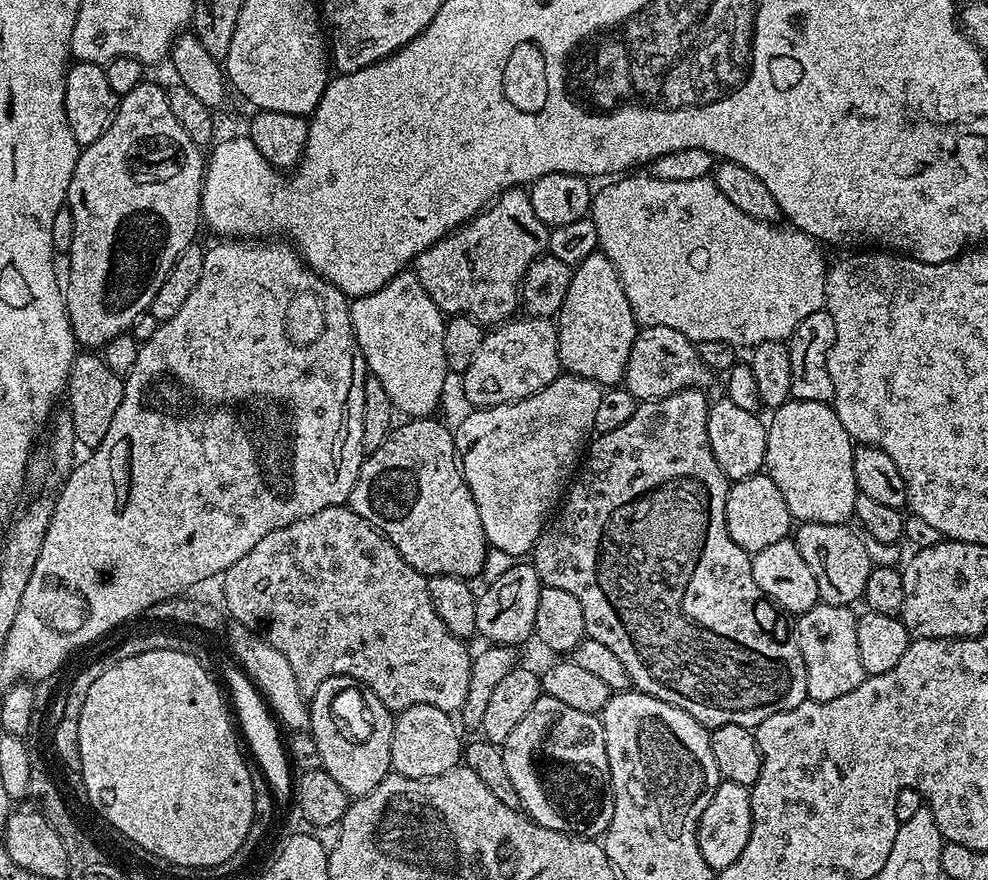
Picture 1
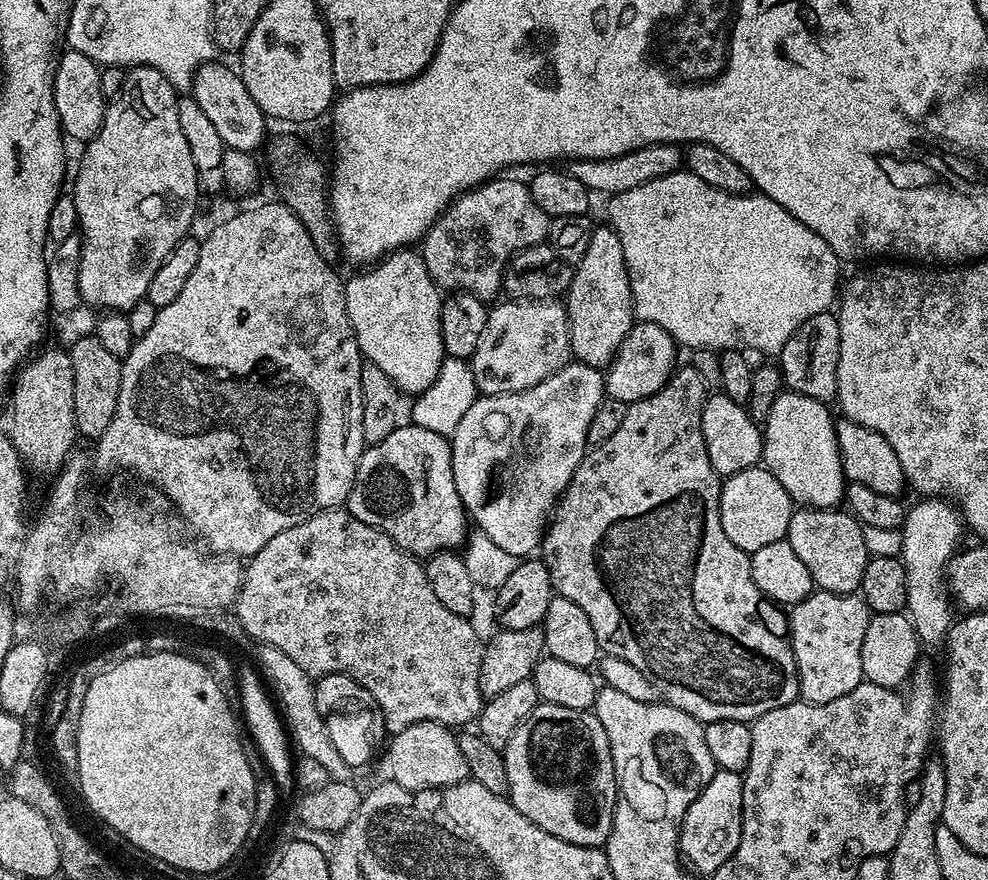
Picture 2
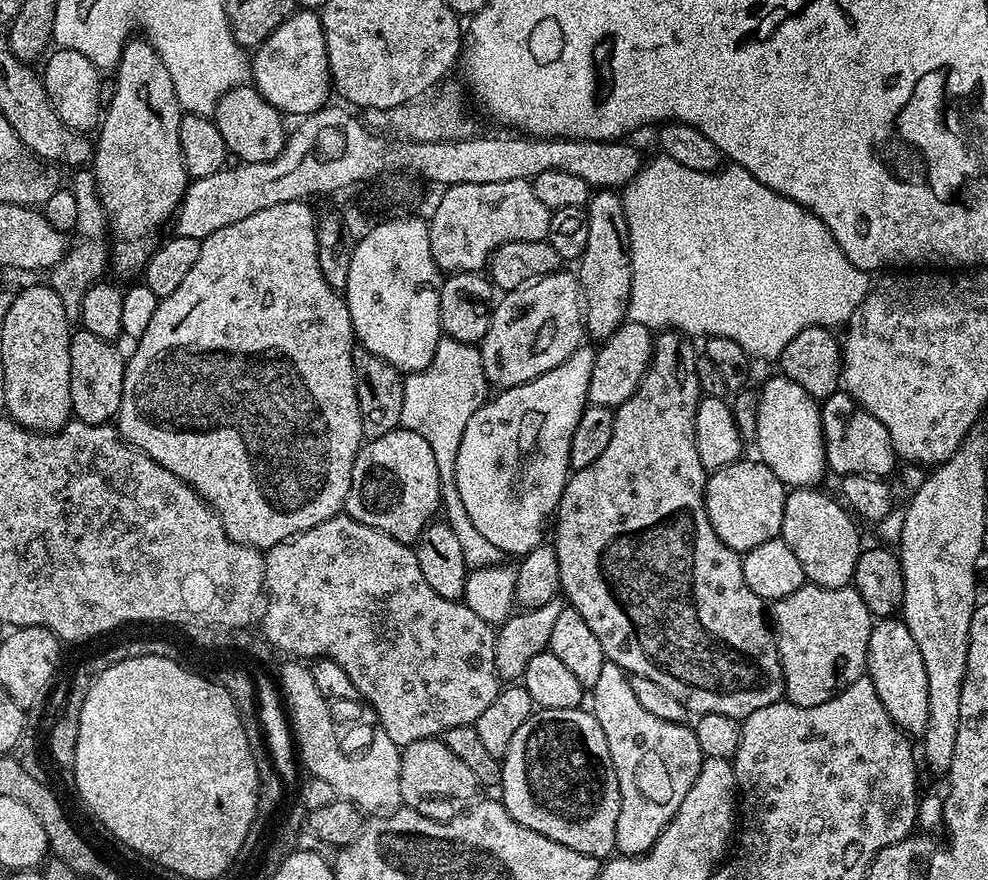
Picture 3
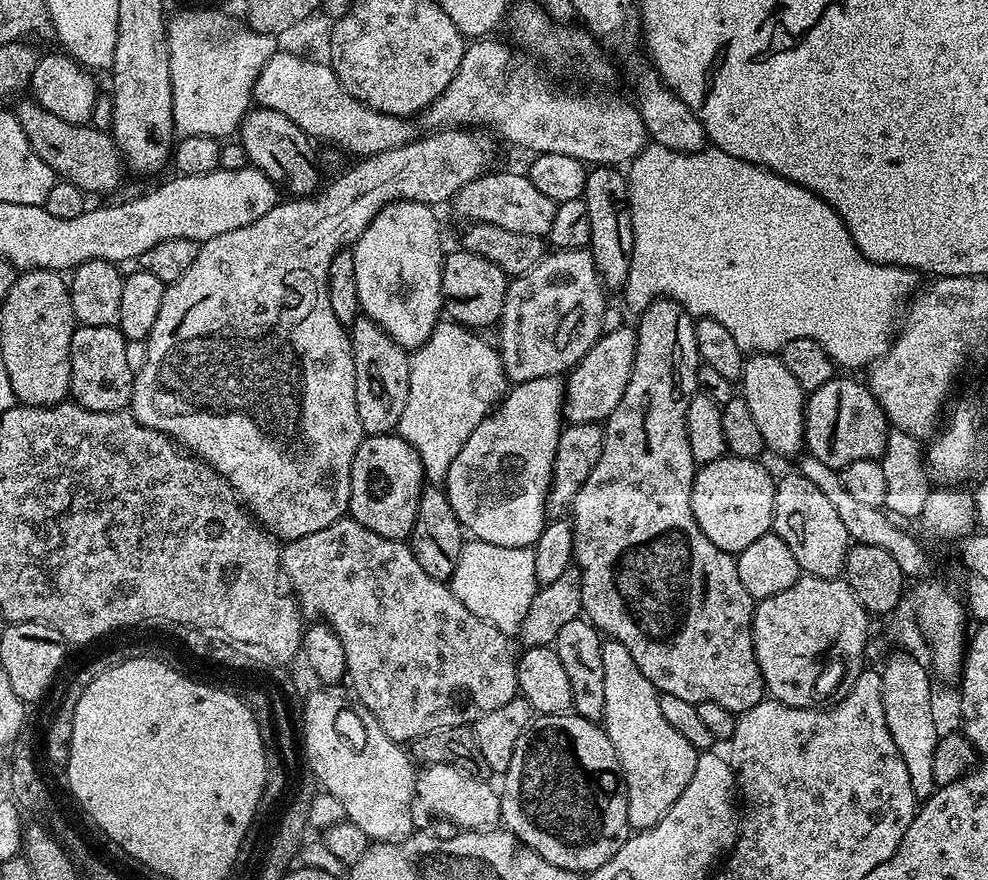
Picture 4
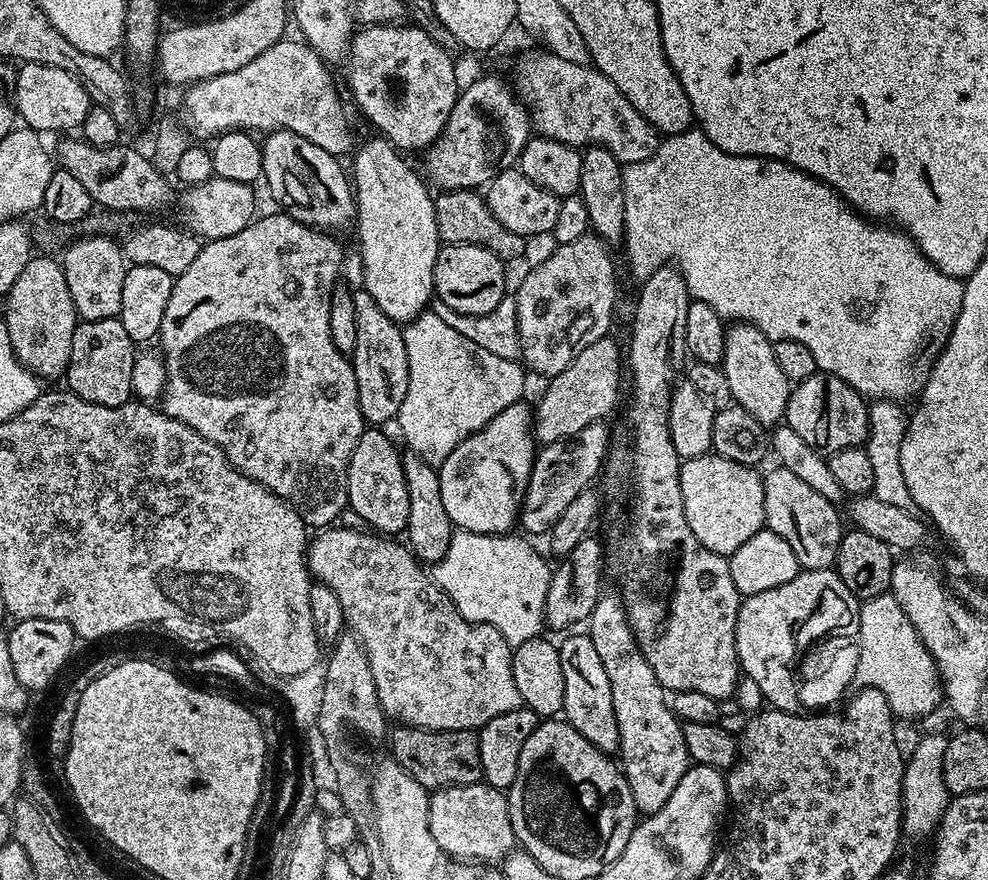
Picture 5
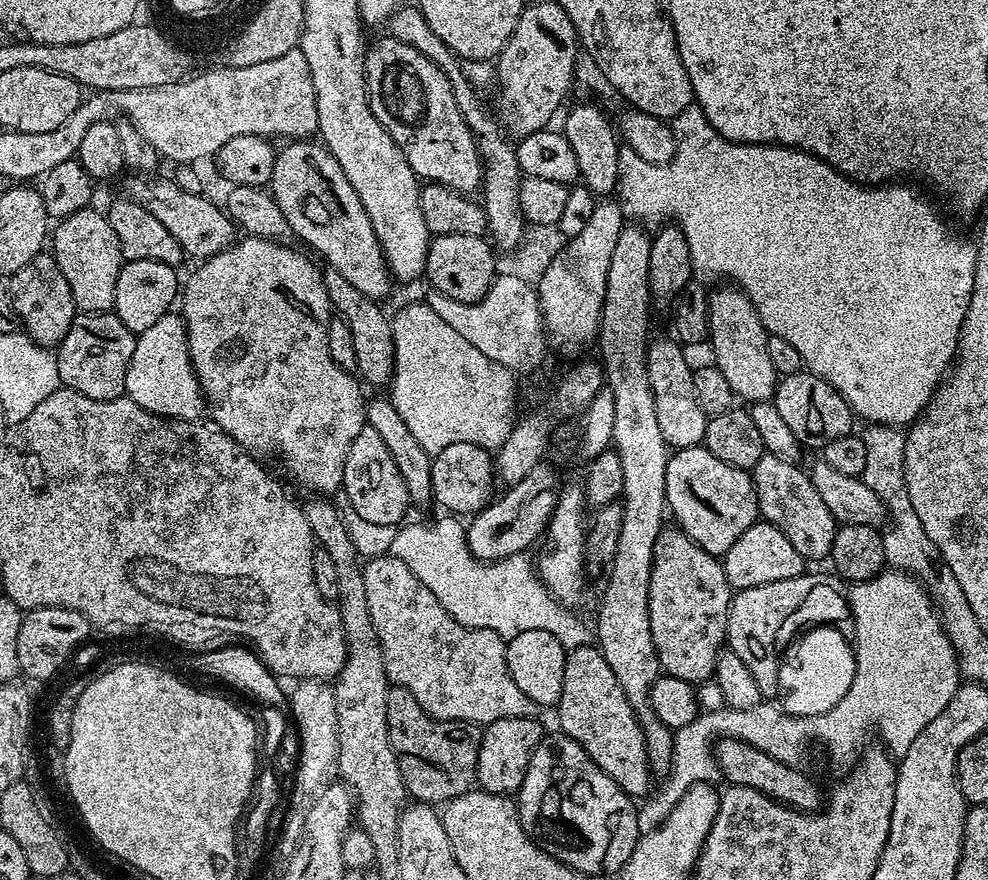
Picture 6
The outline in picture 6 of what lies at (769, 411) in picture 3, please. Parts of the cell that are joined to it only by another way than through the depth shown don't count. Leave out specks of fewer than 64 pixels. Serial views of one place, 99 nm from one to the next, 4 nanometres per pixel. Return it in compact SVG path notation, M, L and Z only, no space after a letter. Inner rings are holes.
M720 286L708 297L708 334L712 344L712 356L715 366L722 370L730 390L744 402L772 400L776 395L778 377L774 365L770 363L770 354L766 351L766 342L770 333L762 326L758 310L750 302L746 293L736 286Z

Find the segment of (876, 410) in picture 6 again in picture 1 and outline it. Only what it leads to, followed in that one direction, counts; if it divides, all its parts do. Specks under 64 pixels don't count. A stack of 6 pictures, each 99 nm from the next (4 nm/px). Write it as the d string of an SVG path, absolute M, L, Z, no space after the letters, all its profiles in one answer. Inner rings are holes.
M624 174L613 179L604 189L597 191L592 198L590 218L600 235L599 251L614 262L620 275L622 286L626 290L626 298L630 298L632 312L636 316L637 325L649 328L650 326L670 326L696 344L702 342L726 342L737 349L751 350L758 344L774 342L775 340L787 341L802 322L802 318L810 318L810 314L824 308L824 295L826 294L826 278L830 267L829 261L824 261L821 245L813 236L799 232L797 228L783 226L767 220L756 220L750 214L742 214L730 198L723 196L716 188L716 184L707 176L694 178L694 182L662 182L658 178L644 174Z

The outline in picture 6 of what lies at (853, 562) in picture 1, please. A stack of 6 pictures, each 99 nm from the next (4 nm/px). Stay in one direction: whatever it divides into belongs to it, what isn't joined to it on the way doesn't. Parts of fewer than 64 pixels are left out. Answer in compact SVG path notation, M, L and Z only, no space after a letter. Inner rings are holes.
M765 454L750 469L750 475L754 482L760 516L767 523L778 526L778 530L782 530L782 534L790 538L794 550L798 550L798 554L804 557L805 561L812 562L822 559L823 556L824 559L831 557L838 525L830 510L826 510L818 490L814 490L807 471L800 467L799 463L782 462L782 458Z

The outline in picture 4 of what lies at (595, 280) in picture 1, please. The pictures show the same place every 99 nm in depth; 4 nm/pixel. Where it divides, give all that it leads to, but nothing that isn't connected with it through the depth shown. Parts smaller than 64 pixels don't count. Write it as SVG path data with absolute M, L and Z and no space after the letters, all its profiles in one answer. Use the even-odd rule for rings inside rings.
M596 166L589 171L582 199L590 210L590 242L588 248L605 289L623 289L630 274L632 257L632 219L628 209L628 182L616 166Z

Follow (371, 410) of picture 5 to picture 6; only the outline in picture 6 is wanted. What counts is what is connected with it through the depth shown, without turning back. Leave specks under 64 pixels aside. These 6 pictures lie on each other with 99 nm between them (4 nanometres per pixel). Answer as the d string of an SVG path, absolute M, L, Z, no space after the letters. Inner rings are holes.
M328 270L323 273L323 278L329 305L343 316L354 334L354 351L358 358L356 372L359 379L365 385L373 384L376 388L383 384L384 387L391 385L394 374L394 338L389 313L384 313L377 301L362 294L362 290L357 290L351 282L346 282L342 274Z

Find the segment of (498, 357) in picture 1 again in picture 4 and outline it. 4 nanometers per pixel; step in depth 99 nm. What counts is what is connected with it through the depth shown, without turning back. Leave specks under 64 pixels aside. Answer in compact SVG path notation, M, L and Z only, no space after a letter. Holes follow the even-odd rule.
M588 248L549 251L538 262L538 266L534 266L534 270L515 277L506 290L506 302L502 306L498 325L498 351L509 381L521 384L534 378L560 376L575 368L590 350L590 346L594 346L594 342L602 335L605 327L604 295L606 289L600 283L600 275Z

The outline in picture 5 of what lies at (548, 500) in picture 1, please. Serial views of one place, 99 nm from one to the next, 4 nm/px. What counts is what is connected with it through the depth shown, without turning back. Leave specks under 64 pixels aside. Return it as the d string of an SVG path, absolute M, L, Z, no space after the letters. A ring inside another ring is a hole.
M526 404L506 406L502 414L482 426L482 430L470 434L470 438L459 444L454 454L439 465L442 506L446 506L446 514L450 514L457 529L499 536L511 533L517 527L538 451L534 412Z

